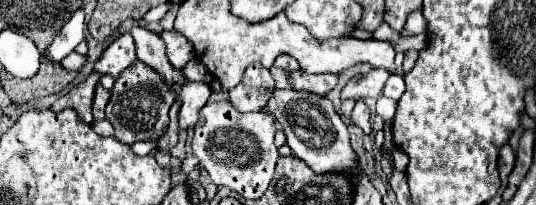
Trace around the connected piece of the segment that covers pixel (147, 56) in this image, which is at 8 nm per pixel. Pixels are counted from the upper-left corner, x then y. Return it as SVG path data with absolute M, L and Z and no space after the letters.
M140 25L132 27L130 35L134 37L134 43L136 43L136 57L142 63L150 65L152 69L158 69L158 73L162 73L162 77L166 77L166 81L172 83L176 69L170 65L170 61L166 57L166 45L164 45L162 37Z

